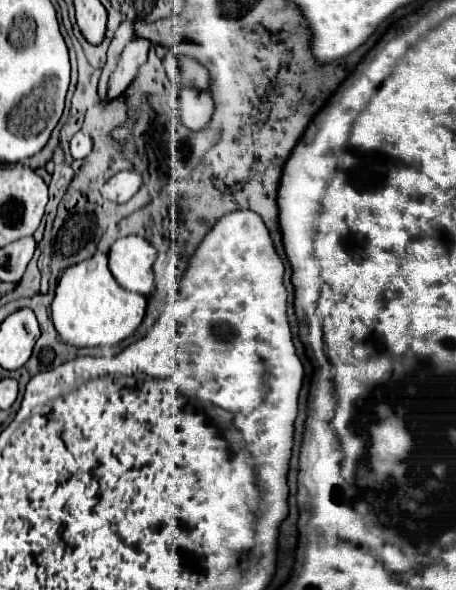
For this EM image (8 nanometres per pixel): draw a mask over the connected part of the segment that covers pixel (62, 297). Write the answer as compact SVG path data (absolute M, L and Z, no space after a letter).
M97 251L91 259L73 269L65 269L51 303L51 315L61 339L75 347L115 345L131 337L143 321L147 297L141 293L125 291L115 281L107 265L107 253Z

